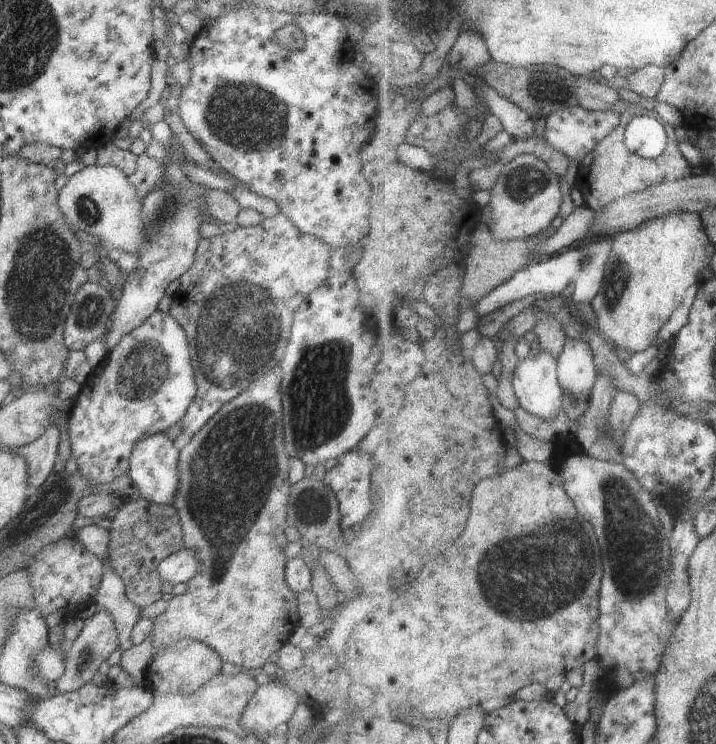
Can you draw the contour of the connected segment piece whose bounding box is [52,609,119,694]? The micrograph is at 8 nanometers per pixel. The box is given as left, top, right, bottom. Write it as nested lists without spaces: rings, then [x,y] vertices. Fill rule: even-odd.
[[[100,609],[92,616],[84,619],[84,626],[73,640],[72,646],[65,656],[64,674],[52,686],[55,693],[69,693],[91,682],[98,672],[100,664],[110,658],[110,654],[119,646],[119,636],[112,615],[106,609]]]

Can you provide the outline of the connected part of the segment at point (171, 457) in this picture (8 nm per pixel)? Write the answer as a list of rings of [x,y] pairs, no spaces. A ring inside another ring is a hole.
[[[163,432],[150,435],[134,445],[129,458],[128,475],[146,500],[157,505],[173,506],[179,485],[179,446],[180,444],[172,442]]]

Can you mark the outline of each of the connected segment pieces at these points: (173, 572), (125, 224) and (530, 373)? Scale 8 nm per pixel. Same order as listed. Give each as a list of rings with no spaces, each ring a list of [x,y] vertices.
[[[182,549],[164,559],[157,568],[161,580],[172,584],[187,583],[197,572],[200,561],[193,550]]]
[[[112,165],[85,166],[69,176],[58,193],[58,206],[74,231],[82,230],[100,238],[105,248],[121,250],[123,254],[139,252],[149,241],[141,222],[141,202],[129,178]]]
[[[541,352],[535,358],[521,359],[513,378],[521,407],[547,421],[559,417],[564,404],[558,363],[553,354]]]

